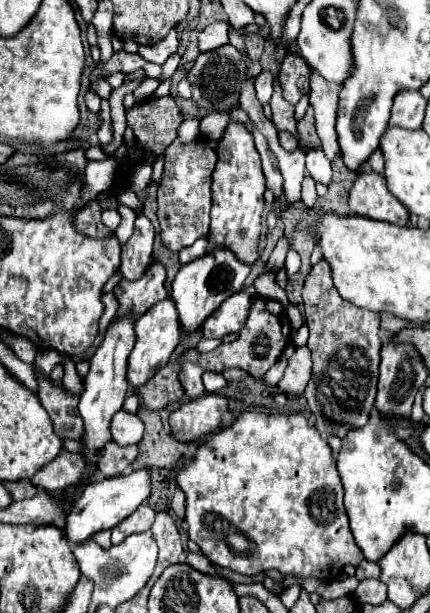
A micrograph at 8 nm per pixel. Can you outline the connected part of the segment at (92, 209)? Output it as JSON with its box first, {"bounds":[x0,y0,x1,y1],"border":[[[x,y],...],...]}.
{"bounds":[73,201,109,237],"border":[[[91,201],[87,207],[83,207],[79,213],[75,213],[73,225],[79,229],[79,233],[89,235],[89,237],[103,237],[103,235],[109,235],[109,231],[103,233],[101,207],[97,205],[97,201]]]}

